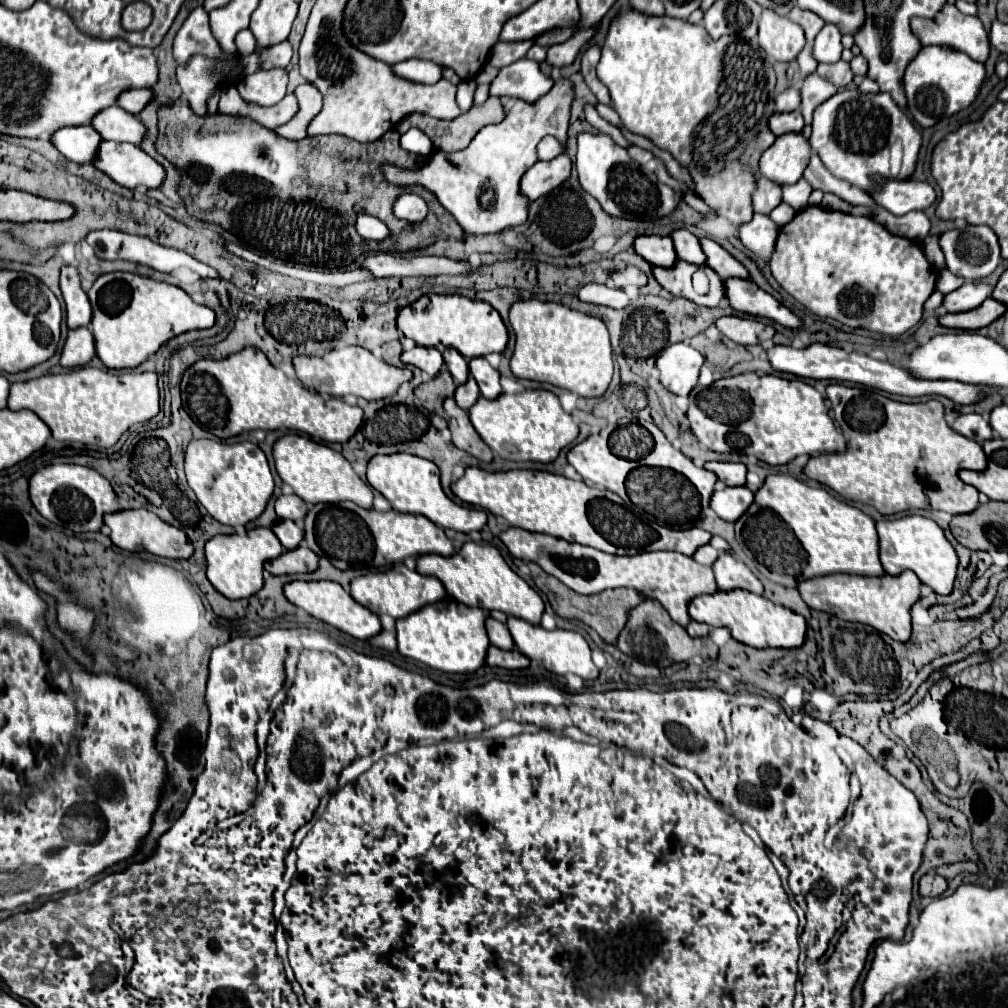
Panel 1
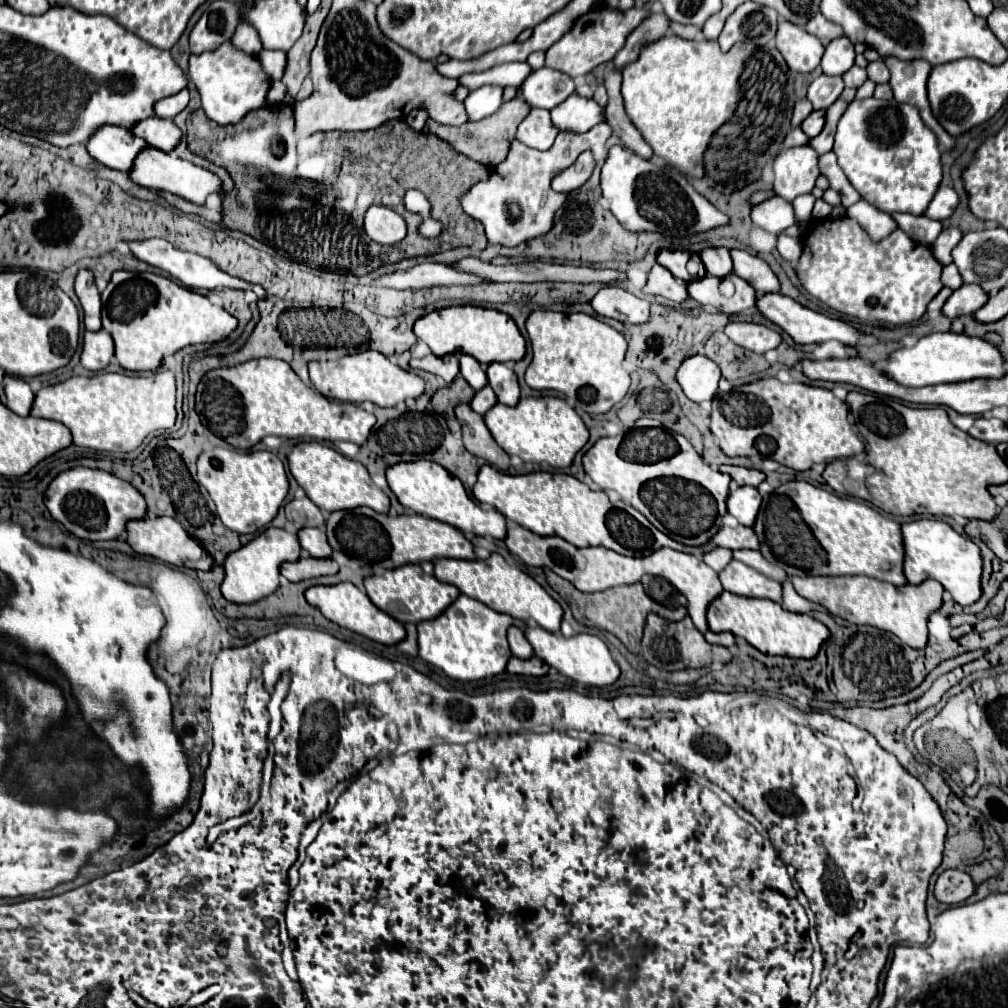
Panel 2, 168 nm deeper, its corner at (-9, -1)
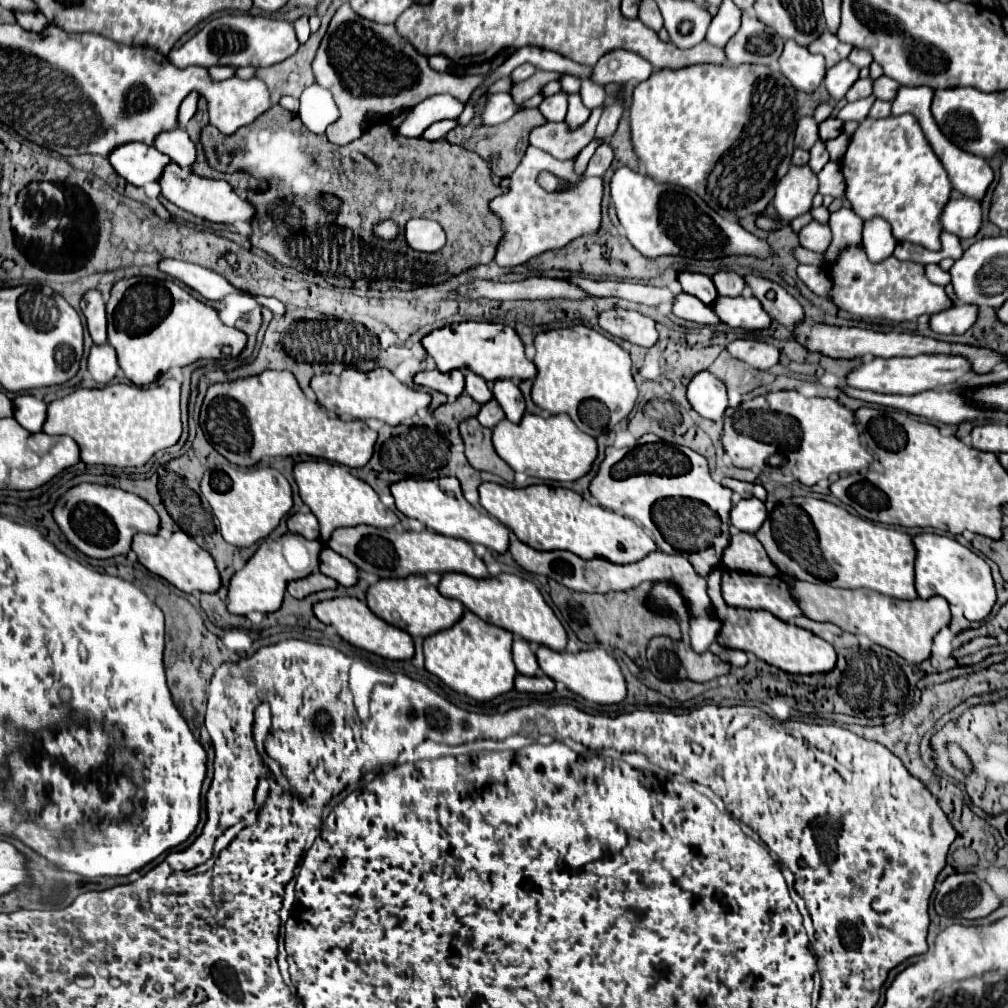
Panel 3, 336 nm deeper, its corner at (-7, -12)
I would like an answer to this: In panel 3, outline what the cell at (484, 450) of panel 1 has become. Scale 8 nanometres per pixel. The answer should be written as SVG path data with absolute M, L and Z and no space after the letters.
M476 418L460 424L460 434L466 444L466 458L476 470L492 472L506 482L514 482L514 470L496 454L492 446L492 430L484 428Z

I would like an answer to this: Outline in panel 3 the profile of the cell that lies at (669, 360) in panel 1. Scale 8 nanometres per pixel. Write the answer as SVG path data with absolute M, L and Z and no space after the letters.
M700 372L688 386L688 400L692 408L708 420L722 420L728 408L726 384L710 372Z

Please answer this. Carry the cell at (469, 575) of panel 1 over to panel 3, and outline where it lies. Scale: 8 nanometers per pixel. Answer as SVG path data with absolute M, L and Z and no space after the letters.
M452 572L452 574L442 576L438 590L446 598L460 600L470 612L474 612L482 620L486 620L498 628L508 630L514 636L520 636L528 642L536 642L540 646L548 646L556 652L562 652L566 648L568 638L566 638L564 626L560 624L560 620L556 618L552 608L546 604L540 590L536 588L536 584L530 580L524 580L516 574L502 574L498 578L476 580L476 578L470 578L466 574L454 574Z

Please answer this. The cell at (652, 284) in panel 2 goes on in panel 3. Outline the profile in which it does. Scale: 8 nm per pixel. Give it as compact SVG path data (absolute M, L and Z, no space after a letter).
M678 294L672 310L678 318L684 318L684 320L692 320L700 324L720 324L720 318L716 316L716 312L690 294Z

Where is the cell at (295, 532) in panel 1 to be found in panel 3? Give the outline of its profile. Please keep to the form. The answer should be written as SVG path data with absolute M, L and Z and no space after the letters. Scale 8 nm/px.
M324 548L320 554L320 572L334 578L342 586L356 586L358 582L358 568L330 548Z

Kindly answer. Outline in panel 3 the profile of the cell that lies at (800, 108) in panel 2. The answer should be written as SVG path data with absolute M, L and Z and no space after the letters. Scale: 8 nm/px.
M810 116L800 118L798 128L796 128L794 144L798 148L802 148L802 150L810 150L818 140L820 140L820 136L818 136L818 122L814 118L810 118Z

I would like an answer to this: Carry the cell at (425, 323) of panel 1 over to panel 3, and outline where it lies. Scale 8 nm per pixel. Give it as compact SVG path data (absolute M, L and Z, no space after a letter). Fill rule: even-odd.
M460 322L446 328L438 328L422 338L422 346L436 360L440 372L450 370L472 370L488 382L504 378L528 380L536 376L536 366L524 354L522 340L510 326L488 324L488 322ZM464 348L464 350L460 350Z

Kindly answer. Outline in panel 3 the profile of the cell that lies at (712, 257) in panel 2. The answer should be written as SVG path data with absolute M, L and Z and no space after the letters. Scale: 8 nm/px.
M718 272L712 280L714 280L720 296L734 298L744 292L744 278L740 278L736 272Z

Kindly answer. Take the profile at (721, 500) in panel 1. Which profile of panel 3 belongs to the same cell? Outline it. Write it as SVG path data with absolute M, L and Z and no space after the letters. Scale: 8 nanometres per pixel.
M758 498L740 500L730 512L732 526L736 526L738 530L744 530L744 532L750 532L750 534L762 526L766 516L768 516L768 512L764 508L764 502L760 502Z

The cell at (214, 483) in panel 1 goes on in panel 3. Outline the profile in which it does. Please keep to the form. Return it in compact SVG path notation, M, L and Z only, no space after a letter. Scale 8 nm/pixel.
M228 464L214 468L202 478L202 494L206 496L214 516L220 522L222 536L232 546L252 546L254 542L266 538L278 522L290 512L292 488L290 482L274 468L260 470L236 470Z

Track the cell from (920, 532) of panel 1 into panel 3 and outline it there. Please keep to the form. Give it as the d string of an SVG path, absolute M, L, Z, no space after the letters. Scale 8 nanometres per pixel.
M918 534L914 536L914 544L918 550L916 558L916 592L920 598L944 596L950 604L962 606L966 620L984 620L992 606L996 604L996 588L990 574L990 566L974 554L972 550L964 548L956 540L938 534Z

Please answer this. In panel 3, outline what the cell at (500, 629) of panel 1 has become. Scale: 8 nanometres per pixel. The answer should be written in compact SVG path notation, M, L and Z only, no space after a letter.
M514 638L512 652L514 652L514 664L520 674L524 674L524 676L538 676L540 674L540 666L536 662L530 642L526 642L522 638Z

